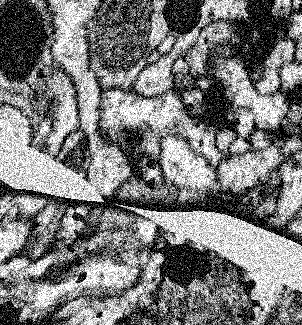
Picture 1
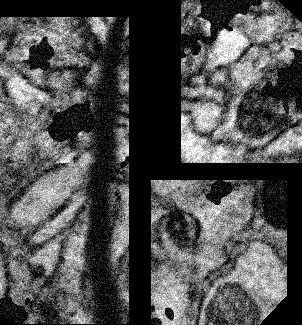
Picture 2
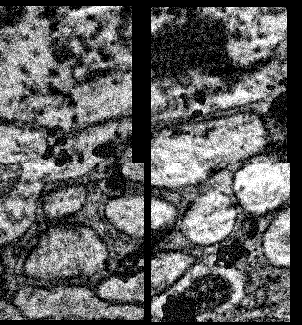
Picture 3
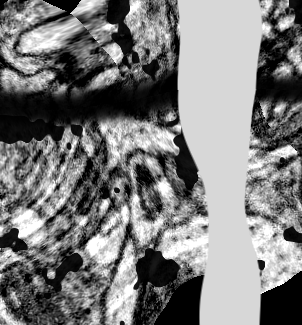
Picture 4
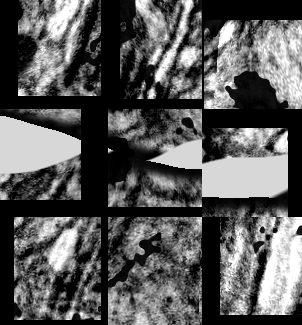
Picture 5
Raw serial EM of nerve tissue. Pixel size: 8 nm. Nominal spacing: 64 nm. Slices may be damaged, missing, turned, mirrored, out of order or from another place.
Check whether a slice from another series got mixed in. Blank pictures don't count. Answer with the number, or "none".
3

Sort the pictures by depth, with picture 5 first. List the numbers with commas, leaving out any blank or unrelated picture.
5, 4, 1, 2

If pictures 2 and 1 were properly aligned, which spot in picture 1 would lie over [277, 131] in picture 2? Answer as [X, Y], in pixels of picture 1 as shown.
[95, 52]

